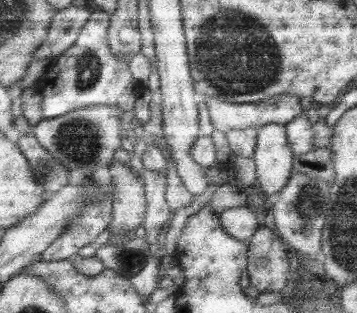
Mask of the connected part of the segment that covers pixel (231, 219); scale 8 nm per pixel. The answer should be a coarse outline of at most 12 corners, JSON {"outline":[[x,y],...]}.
{"outline":[[251,207],[219,211],[227,235],[247,245],[259,223]]}

